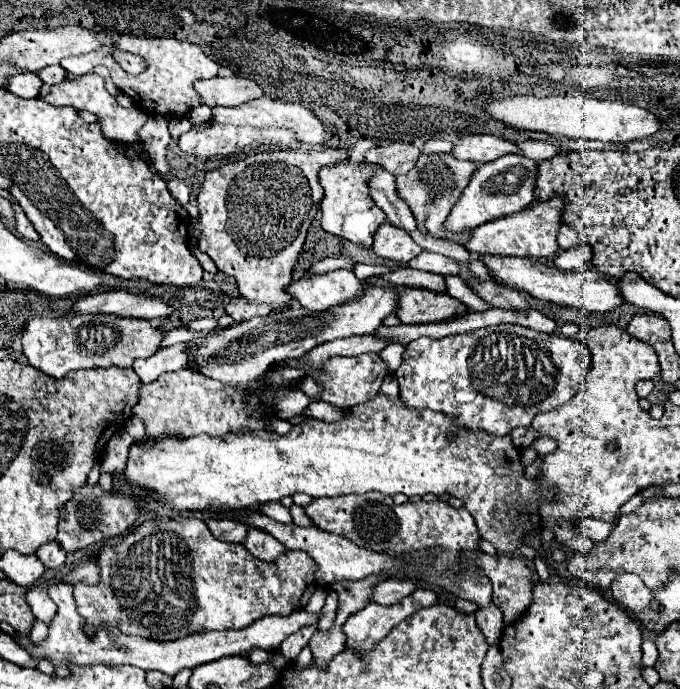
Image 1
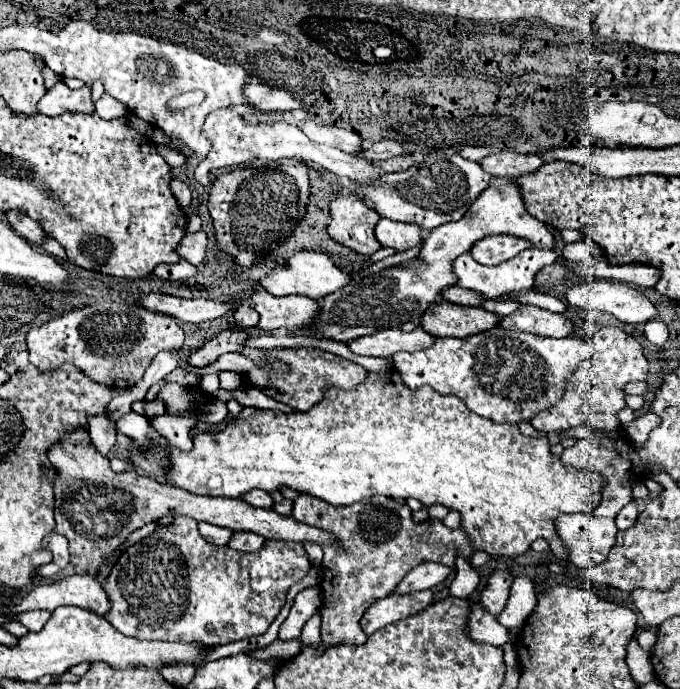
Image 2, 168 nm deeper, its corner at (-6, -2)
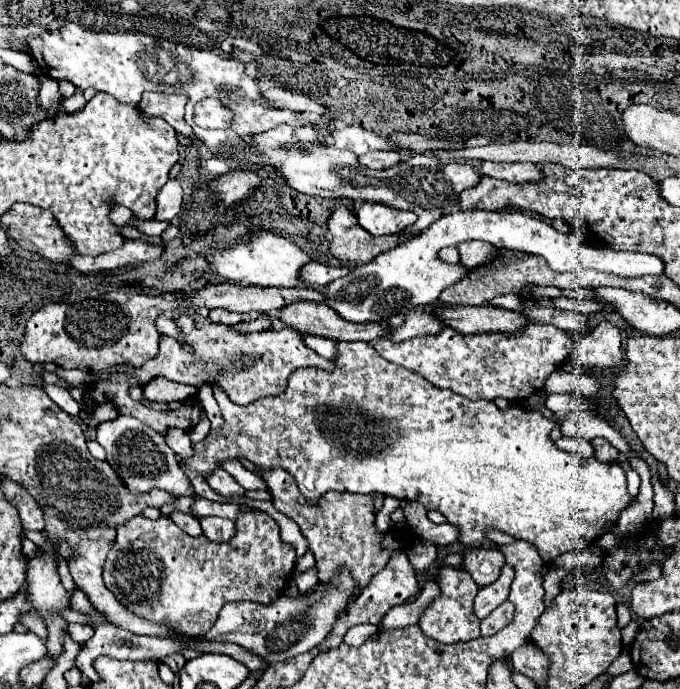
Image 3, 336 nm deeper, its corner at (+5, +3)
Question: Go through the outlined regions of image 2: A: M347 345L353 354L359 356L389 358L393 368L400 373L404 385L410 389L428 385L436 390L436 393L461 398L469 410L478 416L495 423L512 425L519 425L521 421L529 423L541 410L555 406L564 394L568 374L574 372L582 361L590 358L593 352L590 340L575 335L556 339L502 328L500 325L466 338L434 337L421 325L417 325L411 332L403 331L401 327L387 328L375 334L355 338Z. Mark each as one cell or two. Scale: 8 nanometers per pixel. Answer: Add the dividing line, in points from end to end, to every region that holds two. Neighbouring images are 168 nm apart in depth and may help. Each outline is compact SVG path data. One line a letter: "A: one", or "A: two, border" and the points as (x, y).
A: two, border (436, 337), (431, 345), (423, 349), (398, 351), (390, 359)

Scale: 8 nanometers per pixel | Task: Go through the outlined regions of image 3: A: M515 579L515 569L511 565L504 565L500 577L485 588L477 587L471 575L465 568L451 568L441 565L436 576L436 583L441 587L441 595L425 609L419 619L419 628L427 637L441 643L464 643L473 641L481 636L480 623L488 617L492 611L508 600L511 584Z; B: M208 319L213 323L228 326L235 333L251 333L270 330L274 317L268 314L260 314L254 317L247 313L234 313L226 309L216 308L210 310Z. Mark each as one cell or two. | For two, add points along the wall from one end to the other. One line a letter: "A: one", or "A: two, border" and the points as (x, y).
A: two, border (480, 588), (474, 596), (473, 611), (481, 619)
B: two, border (253, 316), (251, 320), (227, 325)

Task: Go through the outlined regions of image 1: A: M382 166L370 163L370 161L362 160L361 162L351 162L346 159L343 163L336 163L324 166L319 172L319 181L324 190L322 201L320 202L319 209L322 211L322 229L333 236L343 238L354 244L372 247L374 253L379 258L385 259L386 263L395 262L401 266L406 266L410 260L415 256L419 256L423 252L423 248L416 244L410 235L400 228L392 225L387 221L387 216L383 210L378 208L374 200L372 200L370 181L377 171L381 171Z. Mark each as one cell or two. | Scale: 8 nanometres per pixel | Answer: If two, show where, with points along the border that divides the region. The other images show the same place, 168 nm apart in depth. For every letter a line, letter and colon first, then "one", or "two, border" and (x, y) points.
A: two, border (387, 221), (384, 221), (373, 233), (371, 246)

